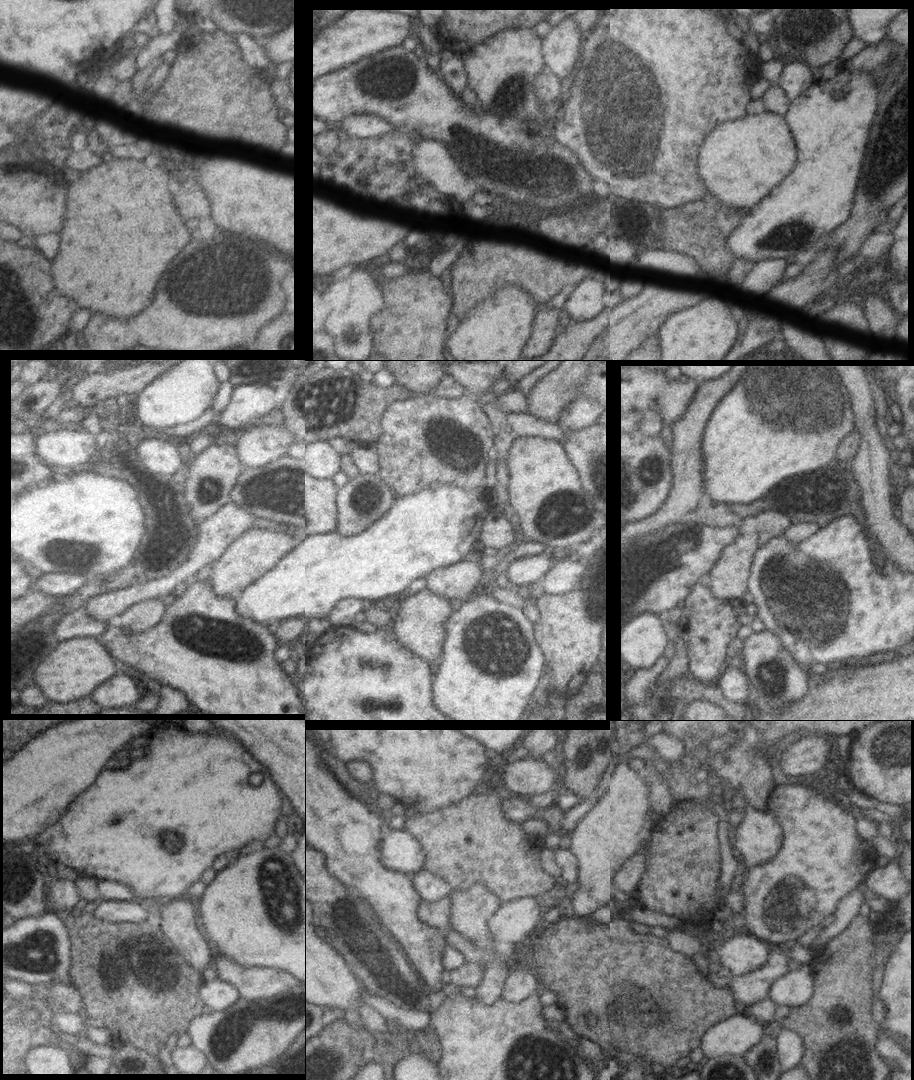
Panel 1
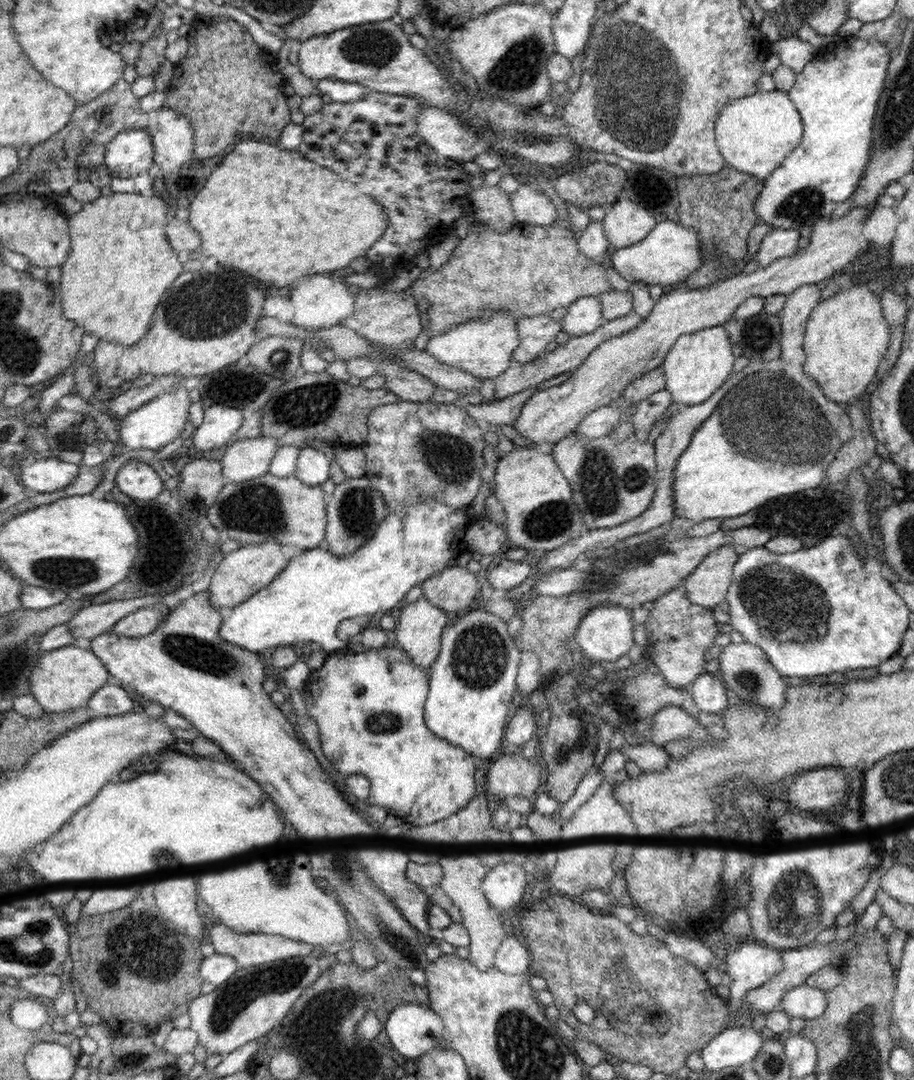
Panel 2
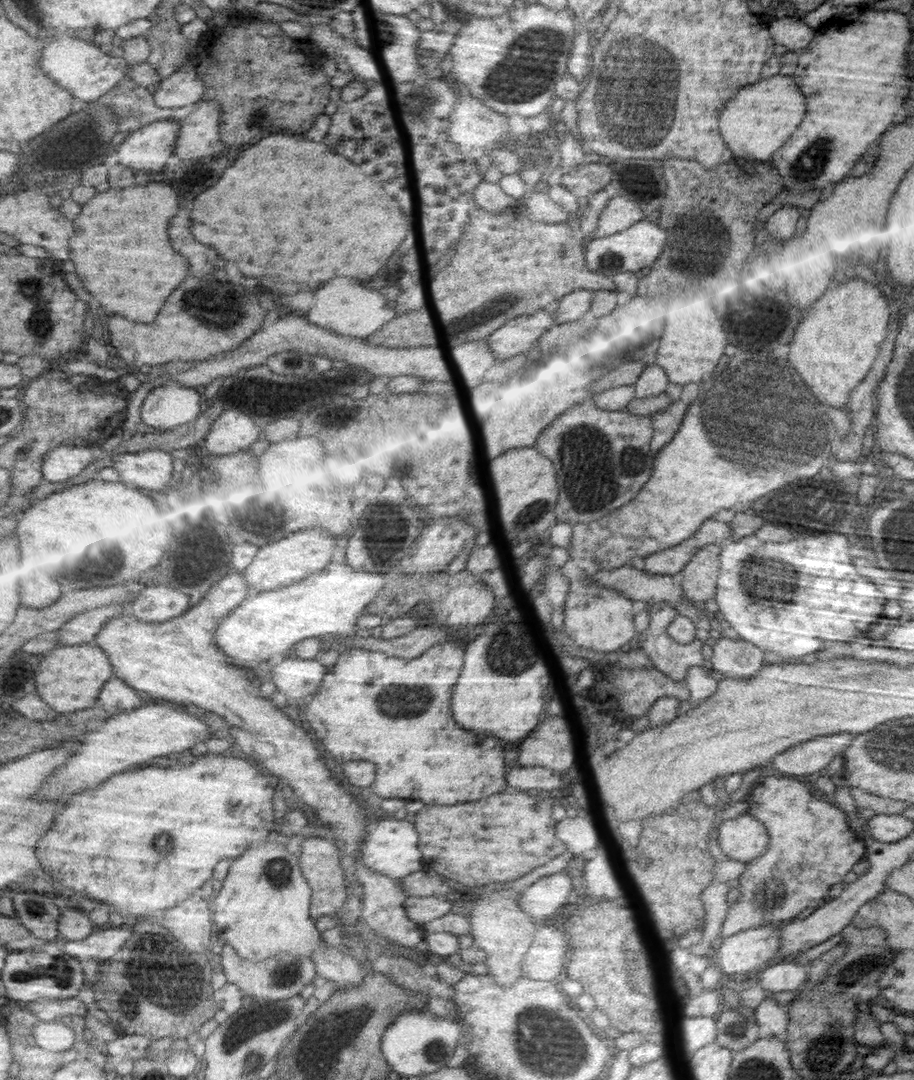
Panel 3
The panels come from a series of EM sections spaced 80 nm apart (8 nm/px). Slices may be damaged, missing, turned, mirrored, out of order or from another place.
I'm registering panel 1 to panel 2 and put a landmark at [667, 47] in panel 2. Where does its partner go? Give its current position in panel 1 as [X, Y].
[652, 69]

